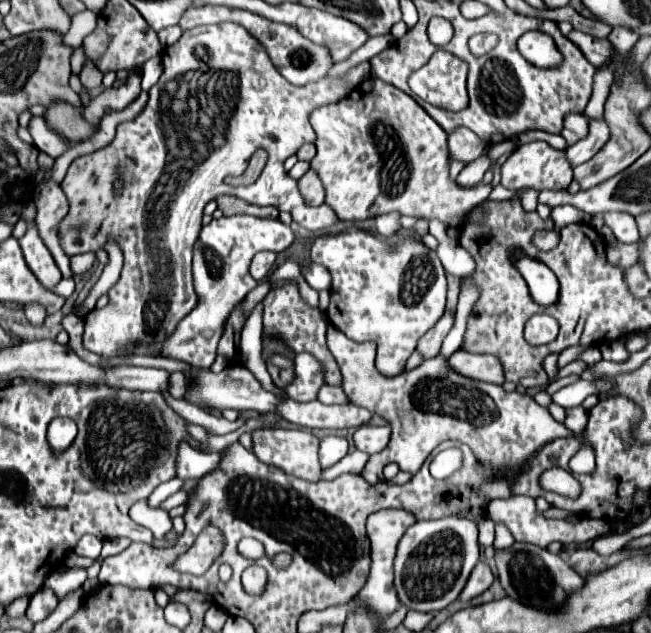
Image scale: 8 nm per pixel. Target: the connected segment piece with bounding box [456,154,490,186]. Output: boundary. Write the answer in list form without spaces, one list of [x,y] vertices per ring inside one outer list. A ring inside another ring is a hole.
[[[482,154],[482,158],[464,166],[464,170],[458,174],[456,182],[460,186],[476,186],[478,182],[482,182],[482,176],[488,168],[490,168],[490,158],[486,154]]]

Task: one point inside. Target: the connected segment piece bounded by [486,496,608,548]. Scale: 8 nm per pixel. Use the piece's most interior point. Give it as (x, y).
(519, 513)

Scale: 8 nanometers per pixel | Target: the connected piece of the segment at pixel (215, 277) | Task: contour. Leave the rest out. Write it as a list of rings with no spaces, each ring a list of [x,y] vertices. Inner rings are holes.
[[[222,216],[202,226],[198,242],[194,244],[194,286],[200,296],[198,306],[178,324],[178,328],[162,340],[162,344],[138,344],[134,354],[164,356],[182,360],[196,368],[210,368],[216,360],[216,346],[224,330],[224,322],[236,302],[256,288],[256,280],[248,280],[248,266],[256,252],[282,252],[290,248],[294,234],[290,226],[280,220],[264,220],[254,216]]]

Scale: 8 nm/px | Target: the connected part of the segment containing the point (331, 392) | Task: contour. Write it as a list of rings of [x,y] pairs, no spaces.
[[[324,384],[320,388],[318,400],[324,404],[350,404],[348,396],[344,394],[344,390],[340,386],[328,386],[328,384]]]

